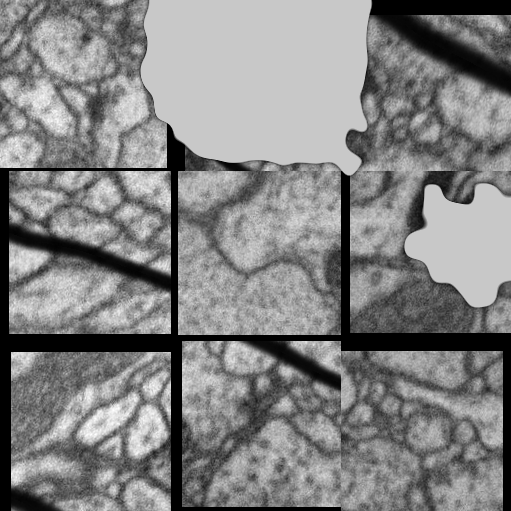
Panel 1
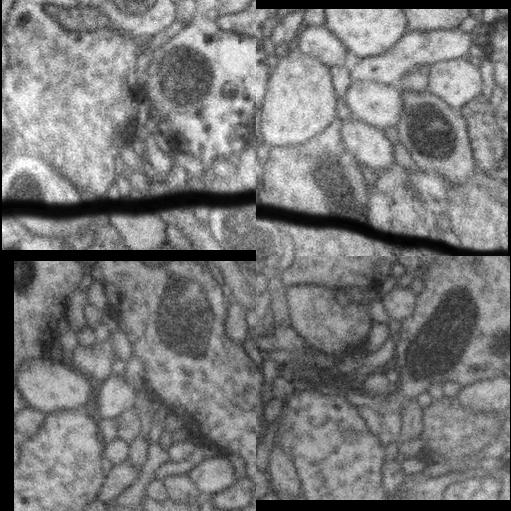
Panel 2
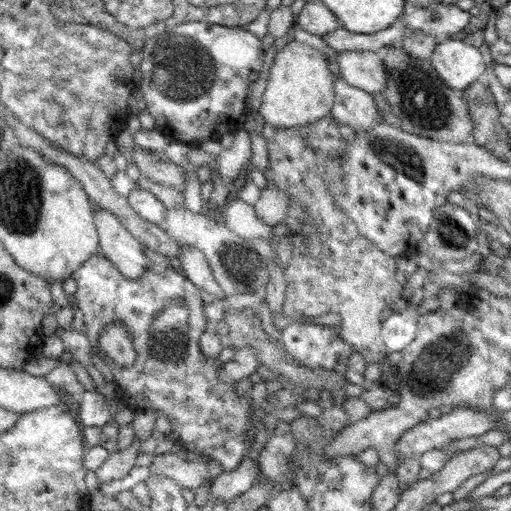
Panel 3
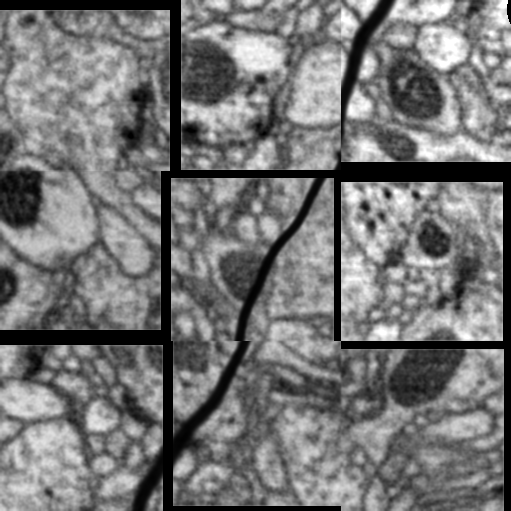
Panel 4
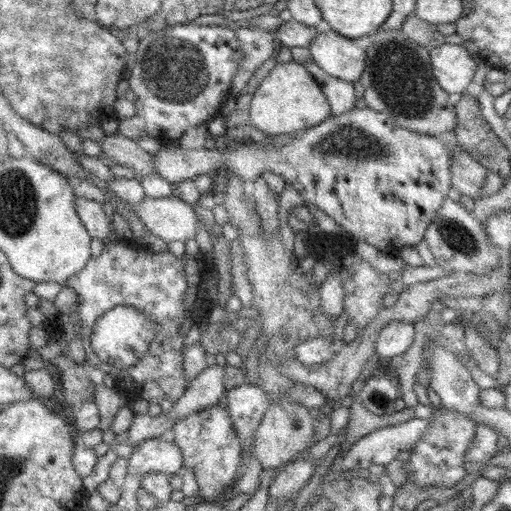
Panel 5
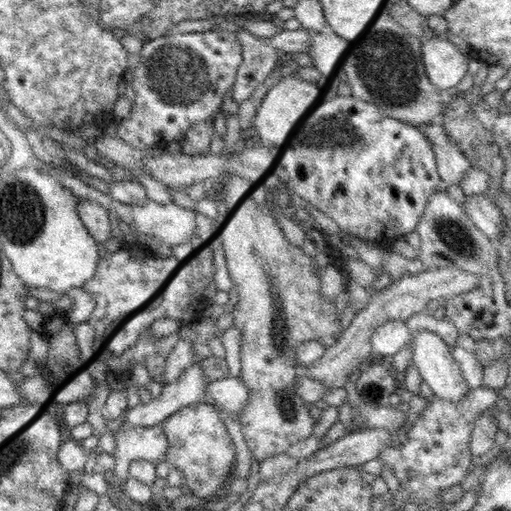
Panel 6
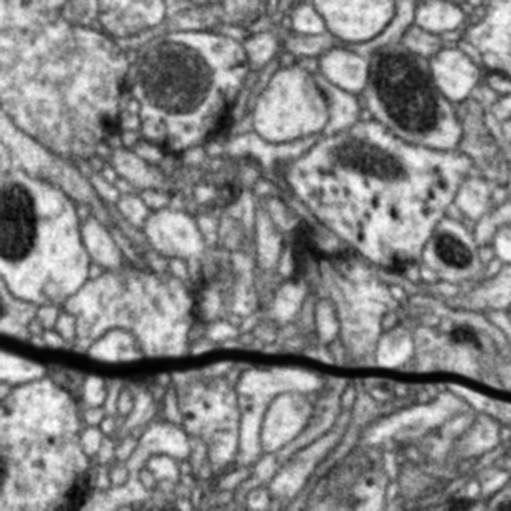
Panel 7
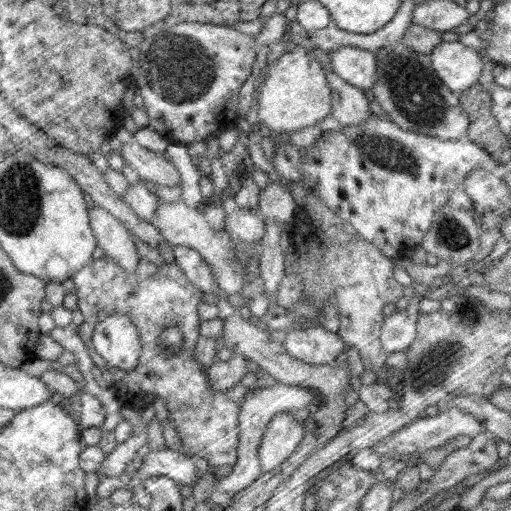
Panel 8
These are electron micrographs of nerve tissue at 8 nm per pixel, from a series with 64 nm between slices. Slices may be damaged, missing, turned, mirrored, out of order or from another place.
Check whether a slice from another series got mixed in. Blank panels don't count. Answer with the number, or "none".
1

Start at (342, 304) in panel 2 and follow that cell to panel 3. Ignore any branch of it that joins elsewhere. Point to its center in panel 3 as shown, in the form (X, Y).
(316, 347)

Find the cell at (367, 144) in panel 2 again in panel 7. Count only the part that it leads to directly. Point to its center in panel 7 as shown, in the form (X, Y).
(343, 112)

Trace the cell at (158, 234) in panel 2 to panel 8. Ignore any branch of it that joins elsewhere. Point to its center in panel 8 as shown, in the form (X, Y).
(110, 236)

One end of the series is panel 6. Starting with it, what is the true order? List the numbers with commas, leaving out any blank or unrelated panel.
6, 5, 7, 8, 3, 4, 2

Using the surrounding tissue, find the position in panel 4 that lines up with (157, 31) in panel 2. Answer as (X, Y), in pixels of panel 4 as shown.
(163, 37)

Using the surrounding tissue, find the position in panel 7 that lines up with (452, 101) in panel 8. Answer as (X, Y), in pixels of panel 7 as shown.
(451, 110)

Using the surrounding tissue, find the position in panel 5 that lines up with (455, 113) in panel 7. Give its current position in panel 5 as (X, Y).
(456, 104)

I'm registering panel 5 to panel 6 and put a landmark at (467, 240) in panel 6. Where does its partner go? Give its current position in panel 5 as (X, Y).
(474, 246)

